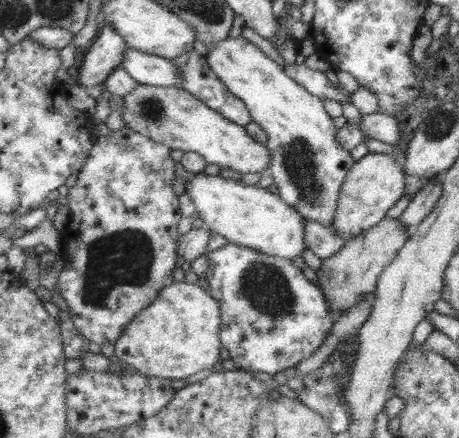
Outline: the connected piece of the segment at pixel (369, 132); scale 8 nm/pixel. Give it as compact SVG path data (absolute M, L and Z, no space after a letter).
M383 113L361 114L357 127L360 128L364 137L381 143L397 145L402 140L402 133L395 118Z

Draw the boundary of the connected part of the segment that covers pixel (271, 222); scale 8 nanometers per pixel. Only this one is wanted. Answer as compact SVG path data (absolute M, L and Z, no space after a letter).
M202 171L191 179L185 179L184 192L198 213L197 224L221 235L227 243L290 261L299 258L307 248L303 239L304 218L267 188L245 185L240 180L229 180L219 175L206 175Z

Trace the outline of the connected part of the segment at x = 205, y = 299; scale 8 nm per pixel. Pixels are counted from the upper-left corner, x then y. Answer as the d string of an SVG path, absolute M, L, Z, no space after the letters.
M177 282L163 288L152 306L141 310L123 328L121 338L114 343L114 354L141 374L171 380L183 380L199 370L209 370L219 358L220 304L207 290L197 284Z

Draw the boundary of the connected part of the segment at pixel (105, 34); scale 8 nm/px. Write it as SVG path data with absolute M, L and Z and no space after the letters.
M106 24L101 35L87 48L79 67L78 84L88 87L105 84L113 75L113 71L124 64L123 54L129 50L125 38L114 26Z

